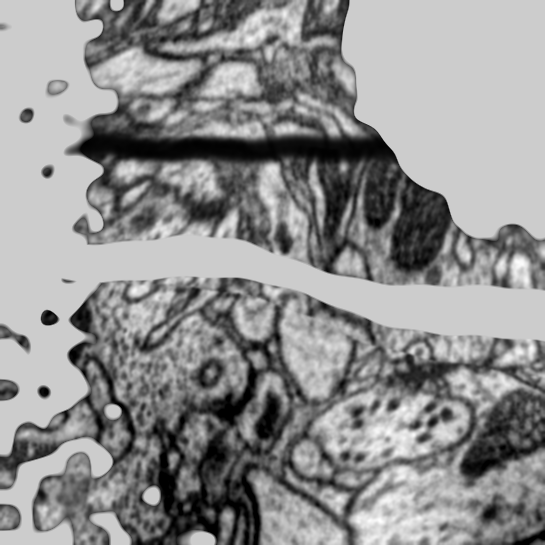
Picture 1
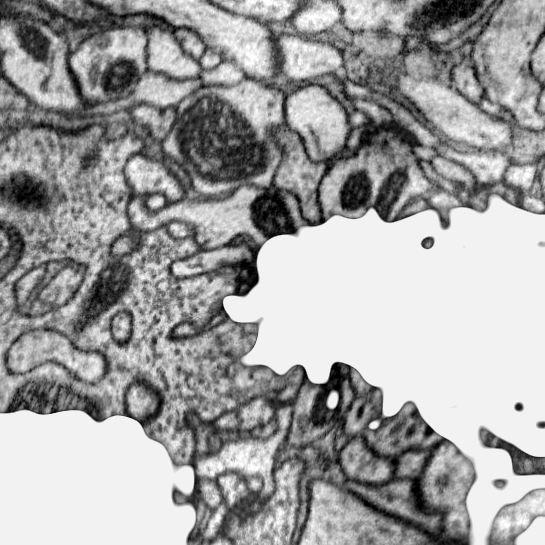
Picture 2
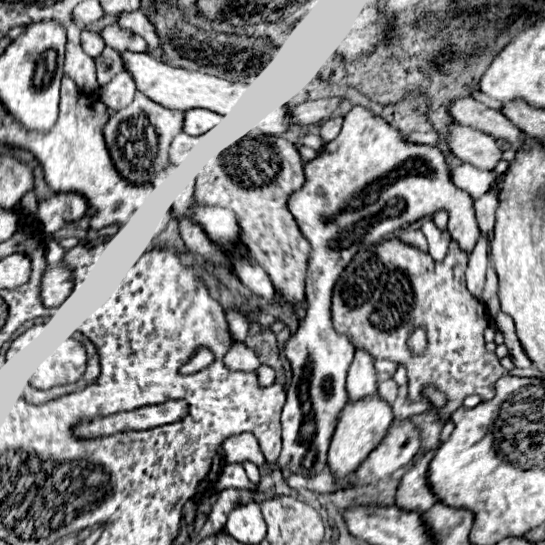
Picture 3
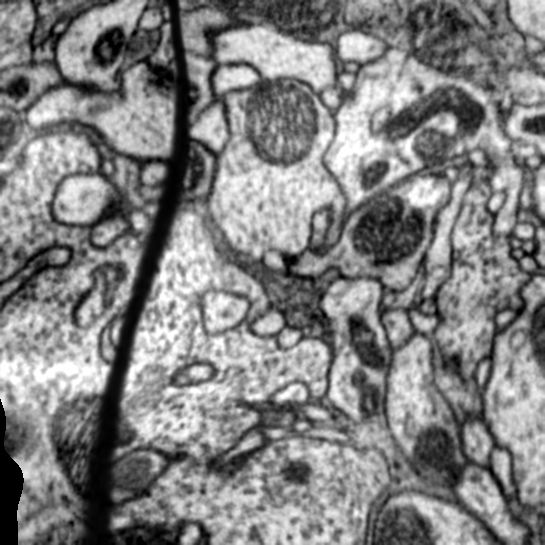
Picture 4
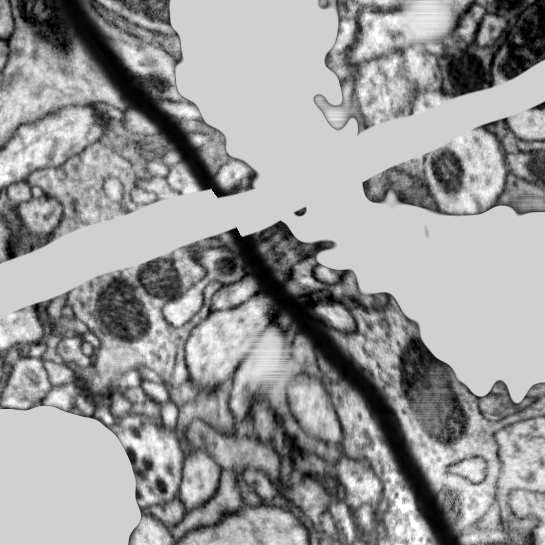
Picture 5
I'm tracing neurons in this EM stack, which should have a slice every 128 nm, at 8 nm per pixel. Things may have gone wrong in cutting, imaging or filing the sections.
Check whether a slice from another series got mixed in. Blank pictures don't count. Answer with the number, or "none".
none

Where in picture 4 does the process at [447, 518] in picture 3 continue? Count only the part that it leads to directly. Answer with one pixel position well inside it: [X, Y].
[500, 463]

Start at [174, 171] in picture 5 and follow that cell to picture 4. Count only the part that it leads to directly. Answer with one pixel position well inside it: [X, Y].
[227, 78]

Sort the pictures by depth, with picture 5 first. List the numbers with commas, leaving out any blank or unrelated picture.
5, 1, 2, 3, 4

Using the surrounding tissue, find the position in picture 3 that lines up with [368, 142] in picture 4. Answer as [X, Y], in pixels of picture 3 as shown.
[344, 197]

